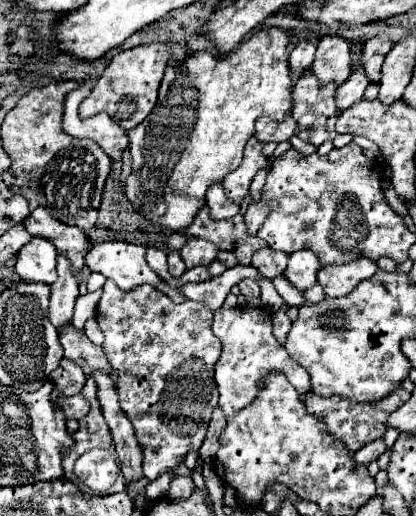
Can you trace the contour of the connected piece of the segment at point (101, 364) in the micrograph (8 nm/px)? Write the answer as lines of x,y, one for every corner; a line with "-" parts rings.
67,327
61,335
59,341
65,349
65,359
73,361
75,365
79,365
83,369
83,373
89,377
93,371
103,371
107,375
111,375
111,367
109,367
109,359
105,357
103,349
93,345
85,333
79,333
75,327

